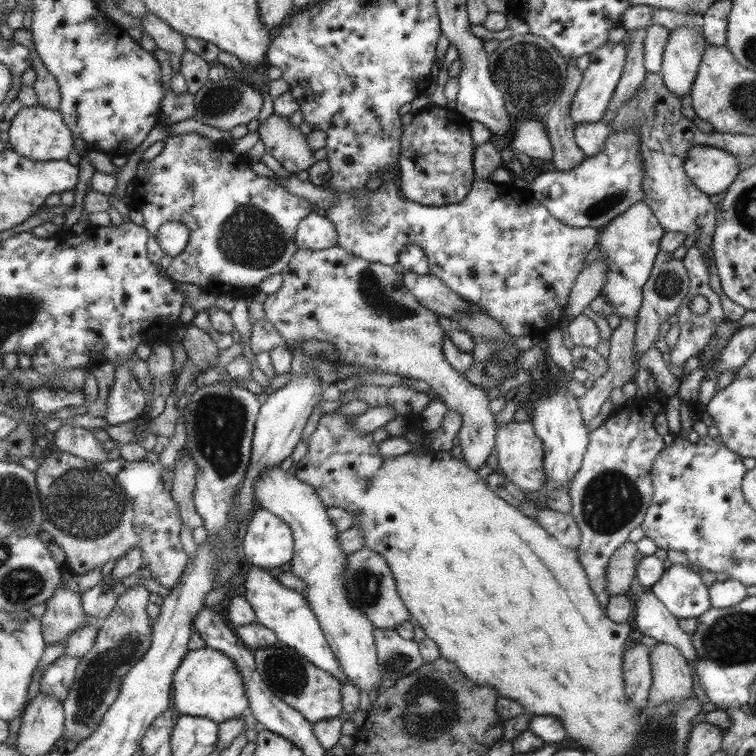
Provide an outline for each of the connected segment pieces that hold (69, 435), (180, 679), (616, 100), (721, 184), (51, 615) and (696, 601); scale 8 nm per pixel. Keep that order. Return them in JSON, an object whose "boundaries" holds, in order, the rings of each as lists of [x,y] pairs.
{"boundaries":[[[[65,425],[53,434],[56,446],[63,452],[88,460],[89,462],[105,462],[107,451],[92,435],[91,430]]],[[[202,647],[186,652],[174,672],[172,709],[178,715],[211,720],[217,724],[230,721],[250,705],[242,677],[230,658],[218,650]]],[[[646,27],[634,28],[627,31],[627,33],[628,43],[626,46],[625,64],[622,66],[622,76],[619,77],[618,86],[610,102],[608,102],[608,108],[604,116],[599,120],[605,124],[608,124],[616,108],[630,99],[630,96],[643,82],[647,73],[644,69],[642,59],[642,42],[645,38]]],[[[695,145],[686,157],[685,171],[700,191],[719,194],[726,192],[736,180],[739,162],[734,155],[718,147]]],[[[61,586],[55,596],[48,600],[41,619],[44,639],[48,645],[66,640],[72,632],[87,625],[80,605],[80,595]]],[[[674,564],[665,569],[650,586],[650,591],[678,619],[697,619],[711,607],[708,587],[702,583],[700,574],[685,565]]]]}

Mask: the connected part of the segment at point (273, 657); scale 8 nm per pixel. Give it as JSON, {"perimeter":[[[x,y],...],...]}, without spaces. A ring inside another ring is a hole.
{"perimeter":[[[282,643],[252,650],[255,670],[261,675],[268,690],[287,707],[297,710],[309,723],[335,718],[341,712],[339,682],[327,671],[310,663],[302,654]]]}

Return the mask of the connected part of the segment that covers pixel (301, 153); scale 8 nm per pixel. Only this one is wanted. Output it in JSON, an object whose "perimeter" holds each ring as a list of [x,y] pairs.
{"perimeter":[[[271,114],[259,124],[257,132],[265,152],[290,173],[308,170],[316,162],[306,136],[290,125],[287,117]]]}

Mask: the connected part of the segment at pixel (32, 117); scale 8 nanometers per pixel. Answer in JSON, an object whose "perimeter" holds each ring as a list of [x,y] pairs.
{"perimeter":[[[23,106],[11,120],[9,128],[9,146],[25,158],[37,162],[67,160],[75,150],[75,138],[71,127],[64,121],[62,113],[46,106]]]}

